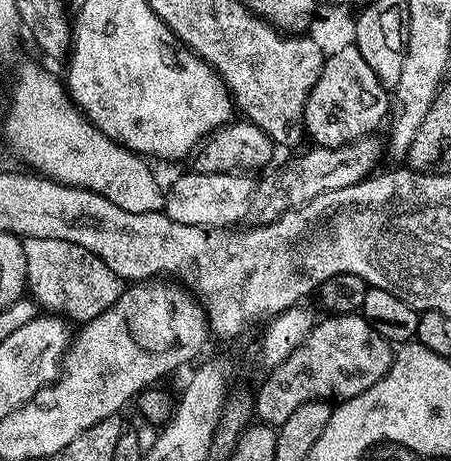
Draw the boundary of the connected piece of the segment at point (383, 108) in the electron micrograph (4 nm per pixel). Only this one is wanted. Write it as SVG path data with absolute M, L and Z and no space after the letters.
M355 44L343 48L334 57L327 58L318 83L308 93L308 101L304 105L304 132L307 140L313 146L321 149L337 149L357 141L359 137L366 137L377 132L380 120L387 118L390 113L390 93L381 85L374 71L366 59L362 59L362 51L358 51Z

